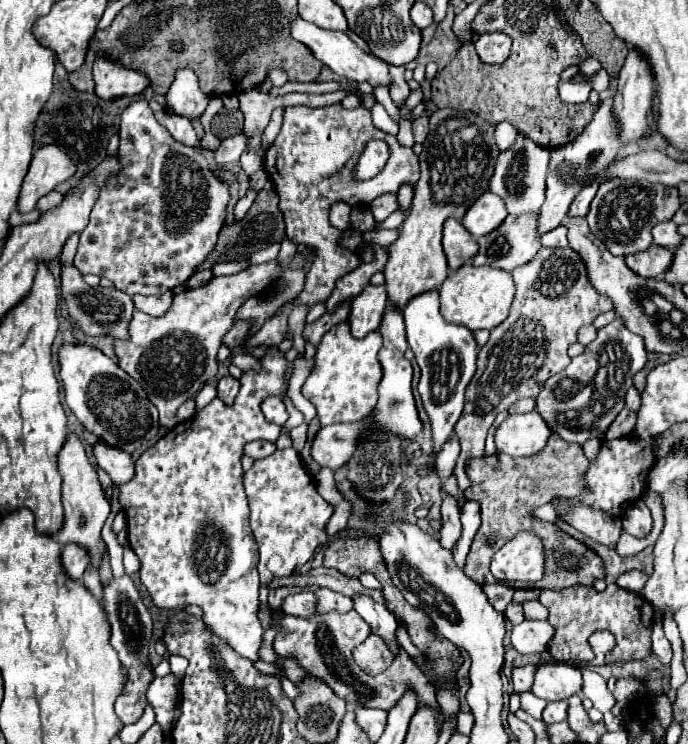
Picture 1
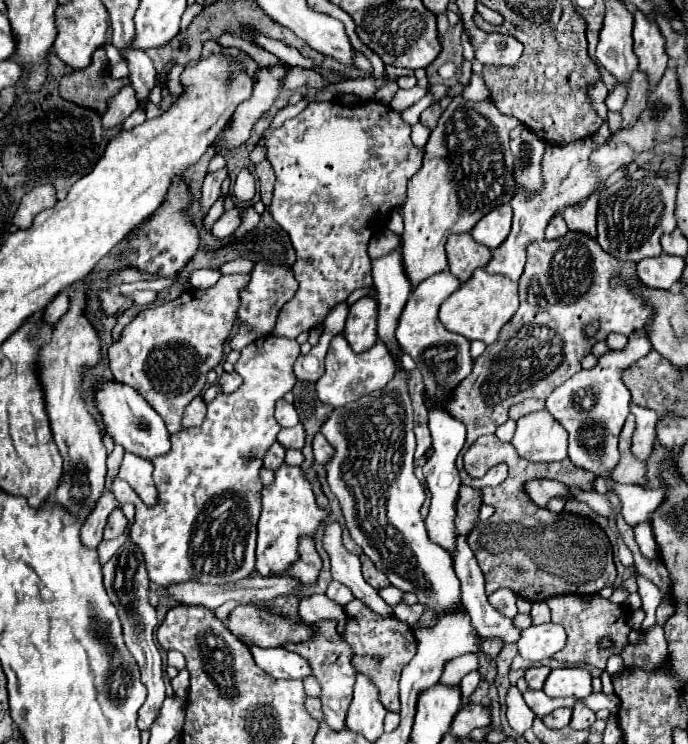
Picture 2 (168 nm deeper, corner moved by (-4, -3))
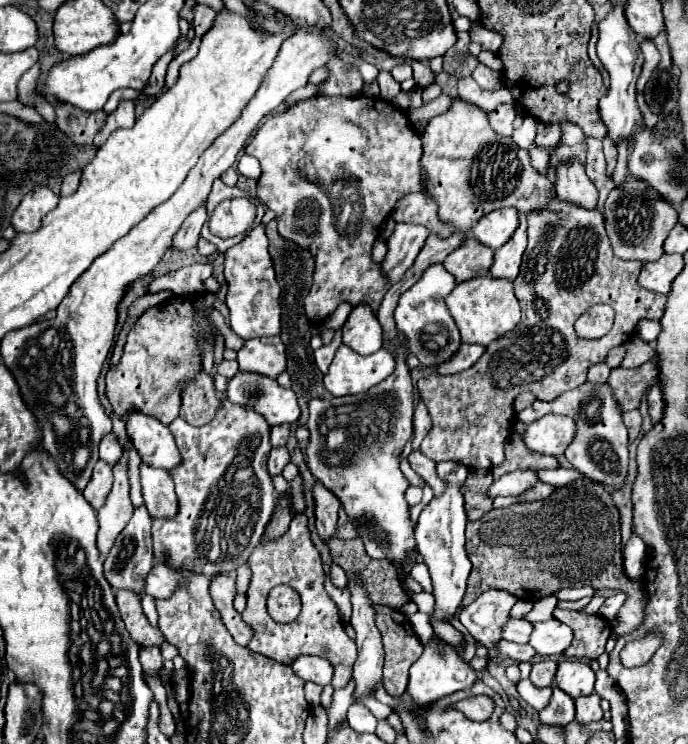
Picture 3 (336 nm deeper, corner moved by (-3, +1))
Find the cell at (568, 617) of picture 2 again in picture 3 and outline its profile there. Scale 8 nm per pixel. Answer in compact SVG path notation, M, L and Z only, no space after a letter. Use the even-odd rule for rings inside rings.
M554 610L554 618L568 624L574 630L574 640L564 652L568 658L598 658L604 652L606 640L610 638L610 624L598 614L582 614L572 610Z

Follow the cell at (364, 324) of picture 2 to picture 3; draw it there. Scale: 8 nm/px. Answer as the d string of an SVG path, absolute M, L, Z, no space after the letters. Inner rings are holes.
M360 304L350 312L342 328L342 340L362 356L374 354L382 348L384 338L380 334L380 322L376 322L376 316L368 304Z

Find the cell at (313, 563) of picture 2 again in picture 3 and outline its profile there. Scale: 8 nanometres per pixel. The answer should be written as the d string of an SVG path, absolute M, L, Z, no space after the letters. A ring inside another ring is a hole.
M302 512L294 514L288 530L280 538L276 538L276 542L270 542L268 546L260 544L252 552L248 562L252 568L252 582L246 594L248 606L242 614L242 620L254 632L252 640L248 642L248 650L286 665L304 654L326 658L334 666L332 686L334 688L346 686L352 676L352 666L356 662L356 642L348 638L344 630L344 622L340 620L340 614L338 614L338 606L324 590L324 570L322 570L320 554L310 540L306 516ZM278 584L292 586L302 596L302 612L290 624L274 622L266 610L268 592Z

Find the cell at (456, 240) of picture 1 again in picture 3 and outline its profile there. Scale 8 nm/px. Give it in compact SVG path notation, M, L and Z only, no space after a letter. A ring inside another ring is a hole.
M468 236L466 242L450 252L444 260L444 266L458 282L466 282L474 276L488 276L494 260L494 250L480 244L474 236Z

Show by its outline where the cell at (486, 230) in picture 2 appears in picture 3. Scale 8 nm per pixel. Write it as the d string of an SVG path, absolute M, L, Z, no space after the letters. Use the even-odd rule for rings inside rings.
M500 208L476 222L472 226L472 236L476 236L484 246L496 250L504 246L518 228L518 210Z

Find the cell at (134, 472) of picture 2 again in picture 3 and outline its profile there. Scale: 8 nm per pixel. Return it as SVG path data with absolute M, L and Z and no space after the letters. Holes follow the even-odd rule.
M140 466L140 482L144 504L152 518L174 518L178 510L178 498L174 492L172 476L166 470L156 470L152 466Z

